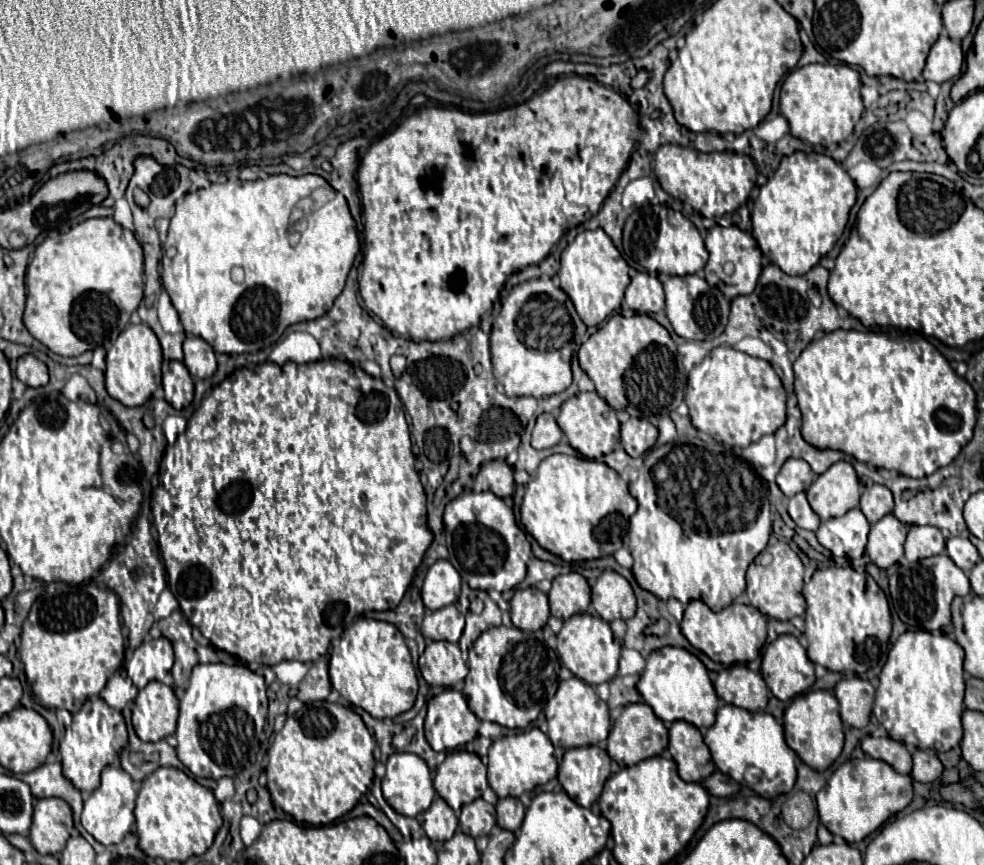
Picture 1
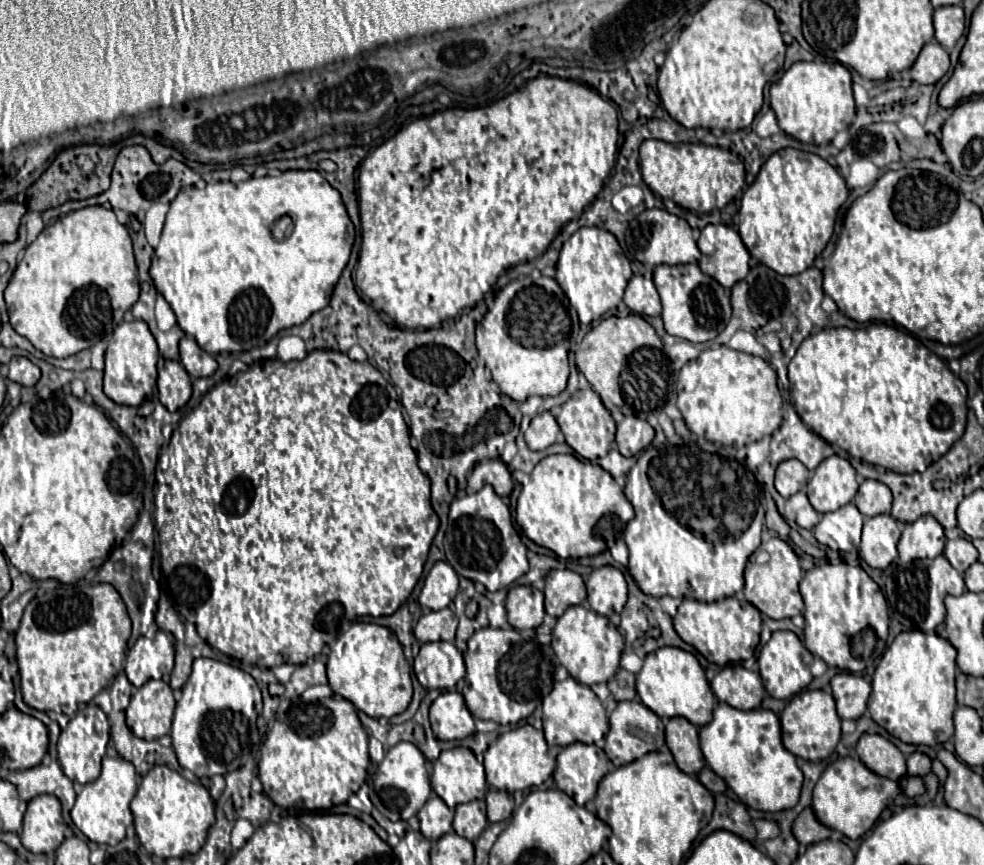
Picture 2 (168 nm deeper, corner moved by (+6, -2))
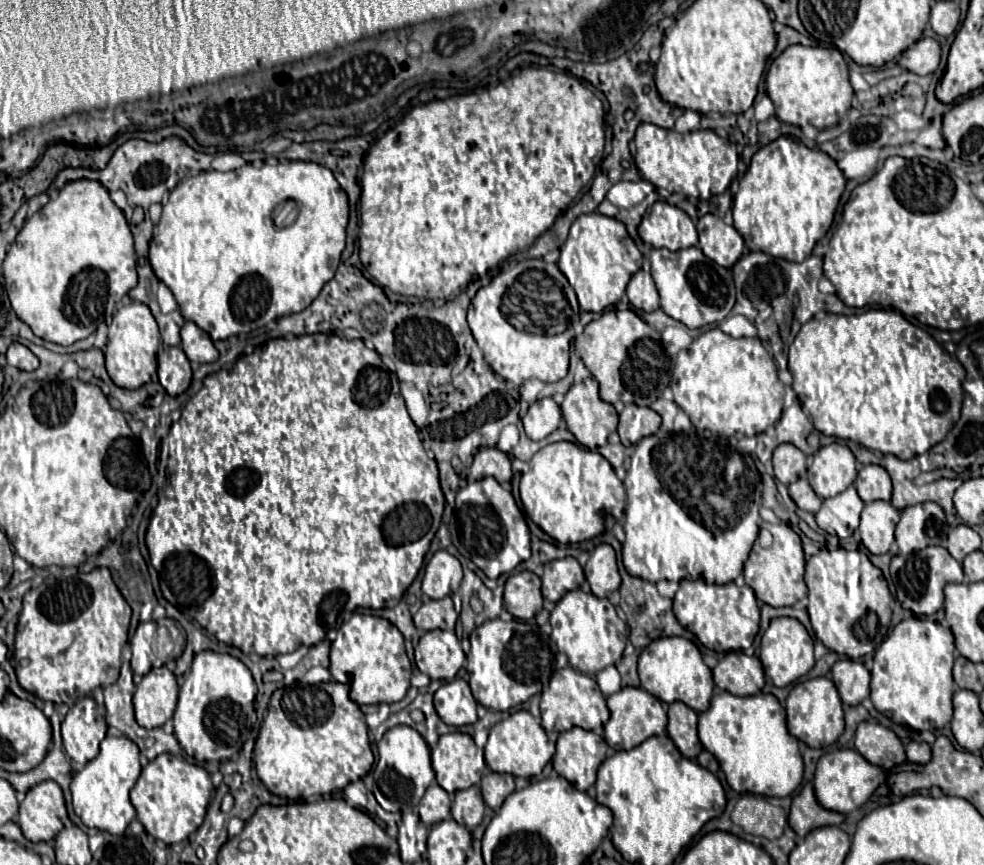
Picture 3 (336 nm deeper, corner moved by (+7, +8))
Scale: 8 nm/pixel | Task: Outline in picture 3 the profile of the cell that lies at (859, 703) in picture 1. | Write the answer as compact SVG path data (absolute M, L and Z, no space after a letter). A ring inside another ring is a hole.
M847 658L837 660L831 668L831 674L845 706L857 706L869 697L871 675L861 662Z

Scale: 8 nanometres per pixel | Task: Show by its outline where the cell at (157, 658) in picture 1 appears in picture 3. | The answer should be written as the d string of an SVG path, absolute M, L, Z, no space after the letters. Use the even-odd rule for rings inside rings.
M165 618L165 622L158 625L155 621L150 621L137 627L129 643L132 653L130 665L135 674L145 676L151 668L160 668L167 661L176 659L182 654L186 643L182 630L173 619Z

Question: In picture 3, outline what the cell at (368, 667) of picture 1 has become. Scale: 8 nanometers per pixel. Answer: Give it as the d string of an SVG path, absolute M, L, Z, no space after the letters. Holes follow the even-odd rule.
M353 614L331 644L331 676L345 684L351 682L351 698L357 704L393 704L399 702L409 688L411 662L405 654L403 634L385 618L369 614Z

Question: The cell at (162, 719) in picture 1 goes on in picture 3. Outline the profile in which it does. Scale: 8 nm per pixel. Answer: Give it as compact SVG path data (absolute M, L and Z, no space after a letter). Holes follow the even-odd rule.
M165 666L153 668L149 674L145 674L133 694L135 718L143 728L163 726L173 716L175 704L177 680Z

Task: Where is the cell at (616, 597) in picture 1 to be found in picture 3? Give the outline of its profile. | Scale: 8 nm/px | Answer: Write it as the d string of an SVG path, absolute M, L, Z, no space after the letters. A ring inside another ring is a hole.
M601 544L593 550L585 564L585 578L597 598L607 598L611 592L619 590L621 576L615 550L609 544Z

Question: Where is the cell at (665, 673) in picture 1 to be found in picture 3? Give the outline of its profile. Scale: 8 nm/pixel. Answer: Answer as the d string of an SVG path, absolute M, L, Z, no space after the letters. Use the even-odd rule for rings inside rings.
M681 636L657 638L647 648L643 648L639 656L639 680L641 680L641 688L645 688L661 702L671 704L679 700L685 702L695 712L705 712L709 708L713 686L715 686L711 678L711 670L703 662L699 648L691 640Z

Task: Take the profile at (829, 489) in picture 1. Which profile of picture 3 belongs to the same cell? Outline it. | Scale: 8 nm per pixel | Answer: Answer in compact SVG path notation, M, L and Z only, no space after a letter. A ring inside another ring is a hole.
M829 444L823 446L807 470L807 480L813 492L825 500L847 490L857 478L857 464L849 446Z

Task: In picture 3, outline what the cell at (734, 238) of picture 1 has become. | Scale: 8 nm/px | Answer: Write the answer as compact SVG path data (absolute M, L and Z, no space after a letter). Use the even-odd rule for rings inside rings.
M705 214L699 218L697 232L703 254L719 266L731 268L741 258L745 246L741 234L733 226L727 226L719 216Z

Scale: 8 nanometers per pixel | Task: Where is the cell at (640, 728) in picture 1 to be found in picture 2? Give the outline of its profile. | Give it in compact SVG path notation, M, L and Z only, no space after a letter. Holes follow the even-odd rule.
M630 700L630 702L618 702L616 710L610 714L610 732L606 736L606 754L612 760L614 766L624 766L646 752L660 750L664 746L664 724L662 720L642 702Z

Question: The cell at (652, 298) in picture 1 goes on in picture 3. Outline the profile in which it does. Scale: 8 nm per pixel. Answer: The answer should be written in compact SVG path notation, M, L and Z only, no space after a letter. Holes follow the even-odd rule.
M641 268L631 276L627 284L627 298L633 304L633 308L639 308L643 312L653 312L659 308L659 294L653 276L647 268Z

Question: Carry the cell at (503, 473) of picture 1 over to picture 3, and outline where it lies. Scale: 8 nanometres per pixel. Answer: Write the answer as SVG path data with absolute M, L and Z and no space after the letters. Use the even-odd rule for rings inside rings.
M485 448L474 456L469 478L482 480L487 476L497 478L499 484L505 484L511 480L511 460L505 452L497 448Z

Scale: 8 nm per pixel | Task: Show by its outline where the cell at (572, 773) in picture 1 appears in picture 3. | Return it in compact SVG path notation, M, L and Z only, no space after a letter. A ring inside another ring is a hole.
M571 728L556 742L553 768L577 790L585 792L595 784L597 768L607 758L608 750L605 740L593 731Z

